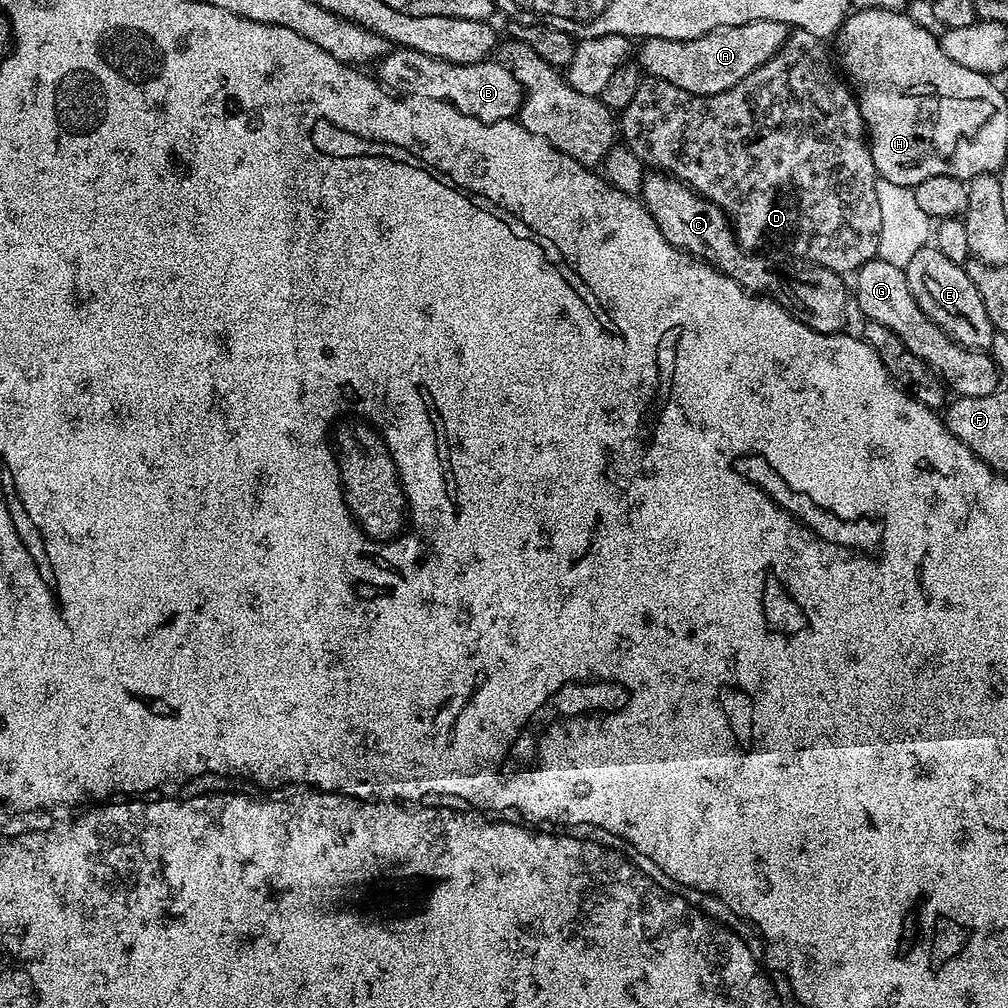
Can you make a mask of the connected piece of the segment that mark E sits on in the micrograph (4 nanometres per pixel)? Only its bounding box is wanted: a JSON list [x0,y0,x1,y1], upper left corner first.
[904,246,994,349]

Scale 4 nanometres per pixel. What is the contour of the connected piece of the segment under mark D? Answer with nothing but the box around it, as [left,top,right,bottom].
[618,28,882,274]

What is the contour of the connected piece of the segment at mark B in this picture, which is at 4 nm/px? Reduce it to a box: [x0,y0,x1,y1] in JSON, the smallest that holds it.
[378,47,524,124]

